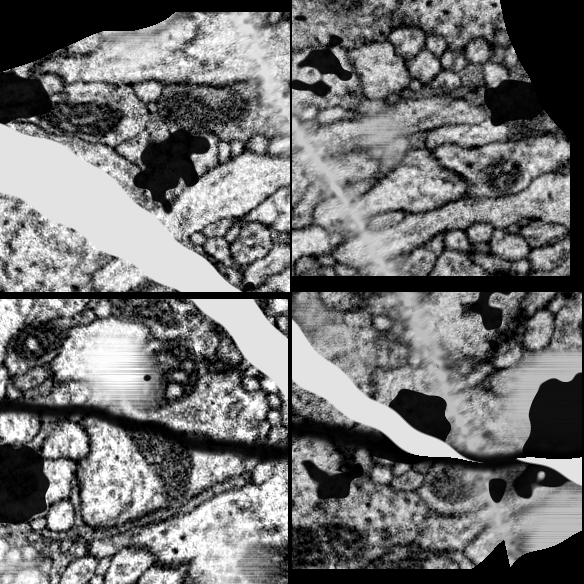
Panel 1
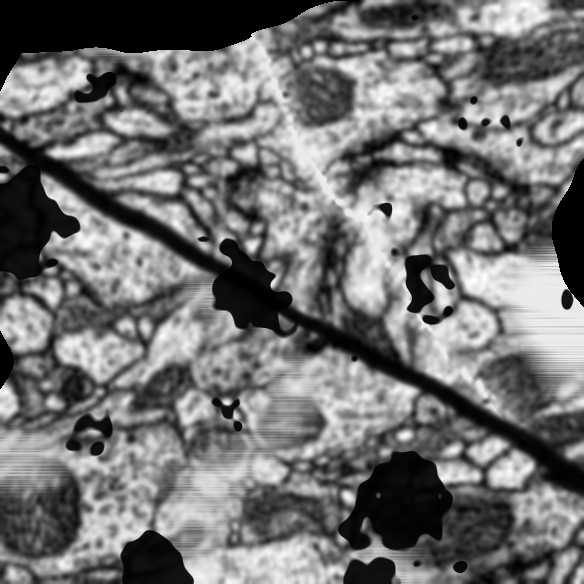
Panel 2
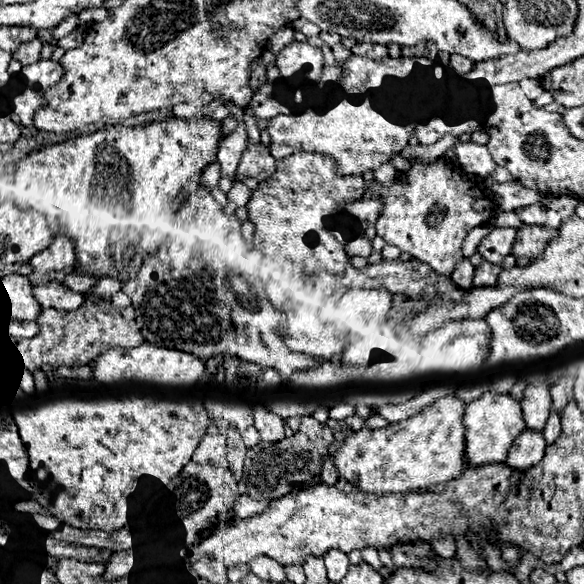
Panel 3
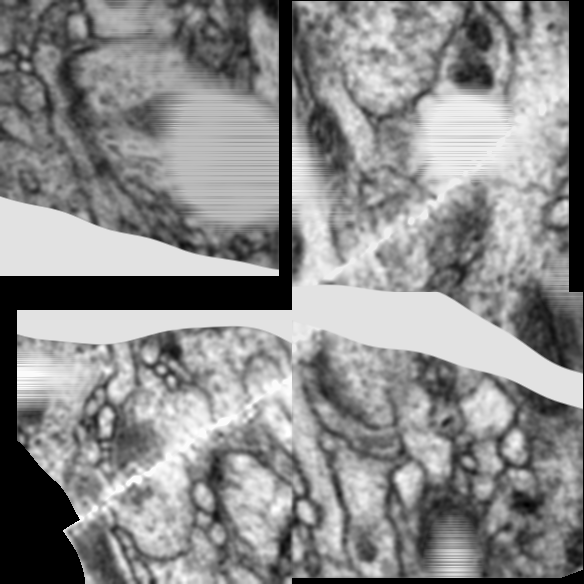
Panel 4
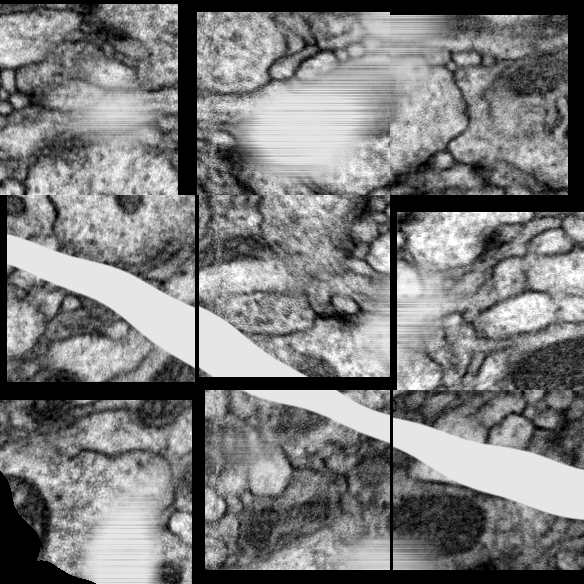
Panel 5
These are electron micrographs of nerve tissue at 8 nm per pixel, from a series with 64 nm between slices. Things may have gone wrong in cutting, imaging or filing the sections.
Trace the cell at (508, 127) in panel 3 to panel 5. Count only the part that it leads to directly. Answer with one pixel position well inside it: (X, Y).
(535, 151)

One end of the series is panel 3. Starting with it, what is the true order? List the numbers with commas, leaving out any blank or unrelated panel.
3, 1, 4, 5, 2

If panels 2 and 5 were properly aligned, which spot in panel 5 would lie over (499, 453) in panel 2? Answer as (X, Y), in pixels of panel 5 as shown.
(500, 420)

